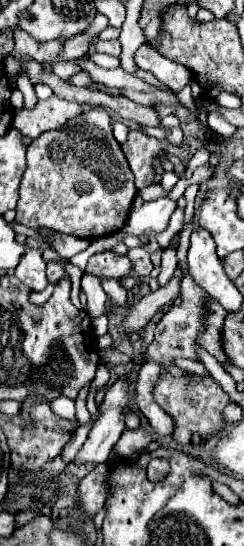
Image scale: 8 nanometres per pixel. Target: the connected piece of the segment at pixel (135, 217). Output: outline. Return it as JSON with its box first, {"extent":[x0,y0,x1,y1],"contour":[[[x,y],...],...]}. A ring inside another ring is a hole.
{"extent":[112,198,176,246],"contour":[[[158,198],[152,202],[144,202],[140,208],[132,210],[126,226],[120,232],[112,234],[114,236],[112,244],[116,246],[116,244],[124,242],[126,234],[136,236],[136,238],[146,236],[148,240],[156,238],[160,232],[166,230],[174,208],[176,208],[176,202],[170,198]]]}

